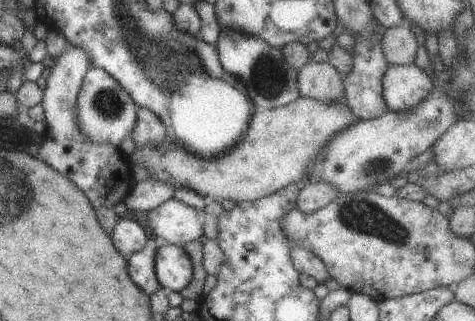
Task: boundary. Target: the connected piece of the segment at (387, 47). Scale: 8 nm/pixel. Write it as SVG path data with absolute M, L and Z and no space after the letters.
M405 23L388 27L380 39L382 54L387 65L413 64L418 43Z

